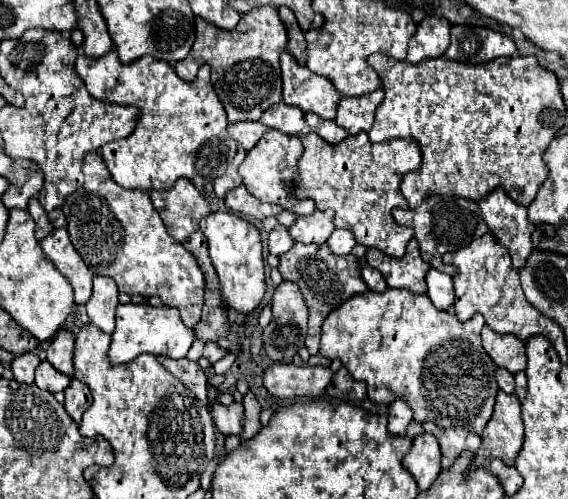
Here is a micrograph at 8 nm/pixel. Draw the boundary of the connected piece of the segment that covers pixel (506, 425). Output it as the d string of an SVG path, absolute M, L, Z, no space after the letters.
M499 390L493 418L487 422L483 430L481 448L475 454L473 466L485 468L493 458L501 458L505 464L513 466L521 446L523 446L521 404L515 394L505 394Z

